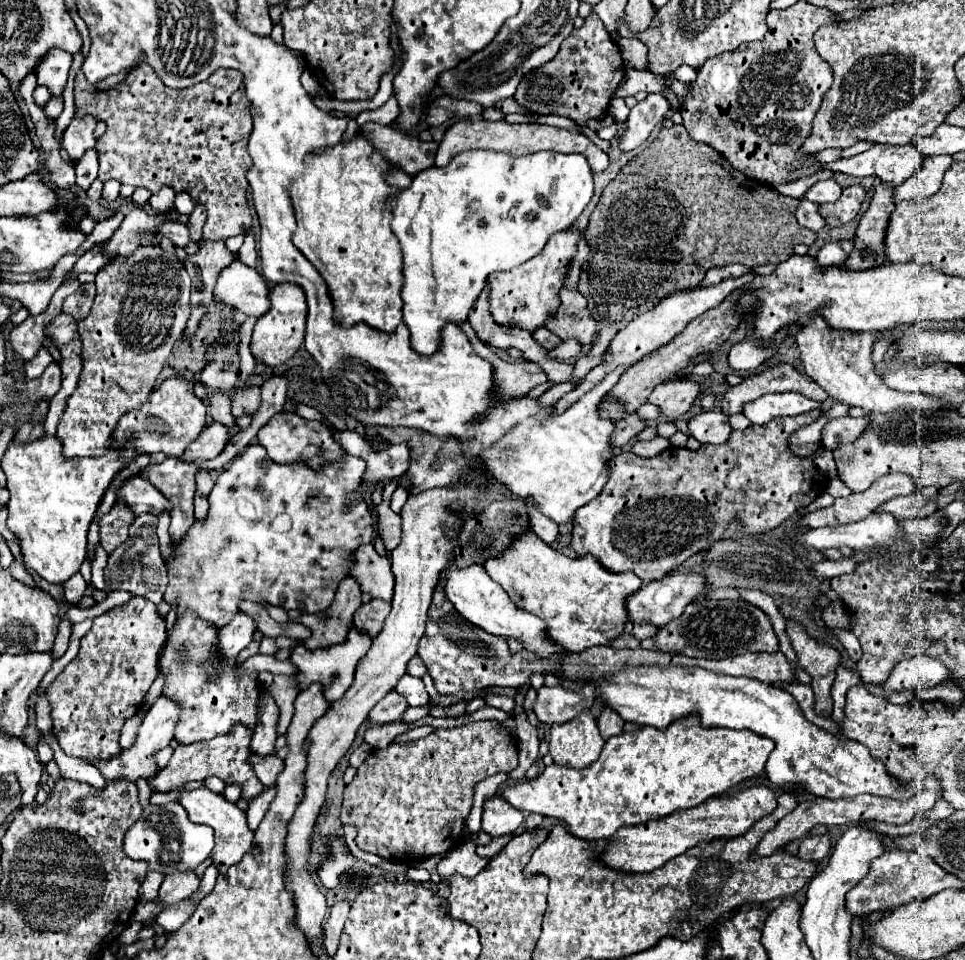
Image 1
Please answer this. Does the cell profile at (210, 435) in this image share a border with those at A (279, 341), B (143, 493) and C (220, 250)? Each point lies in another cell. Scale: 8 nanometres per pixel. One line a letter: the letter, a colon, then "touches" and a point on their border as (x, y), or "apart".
A: apart
B: apart
C: apart

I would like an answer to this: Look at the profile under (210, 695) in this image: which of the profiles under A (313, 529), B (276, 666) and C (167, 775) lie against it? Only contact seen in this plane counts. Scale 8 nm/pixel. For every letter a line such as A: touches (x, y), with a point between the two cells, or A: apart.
A: touches (199, 617)
B: touches (246, 673)
C: touches (219, 735)

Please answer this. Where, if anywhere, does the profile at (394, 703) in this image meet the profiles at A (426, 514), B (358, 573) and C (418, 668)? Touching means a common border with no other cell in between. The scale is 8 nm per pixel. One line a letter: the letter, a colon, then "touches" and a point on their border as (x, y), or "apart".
A: touches (376, 704)
B: apart
C: apart

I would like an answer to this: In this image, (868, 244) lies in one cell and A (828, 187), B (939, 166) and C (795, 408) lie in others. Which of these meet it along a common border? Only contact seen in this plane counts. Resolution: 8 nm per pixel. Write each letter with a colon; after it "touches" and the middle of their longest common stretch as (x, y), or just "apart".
A: apart
B: touches (892, 196)
C: apart

